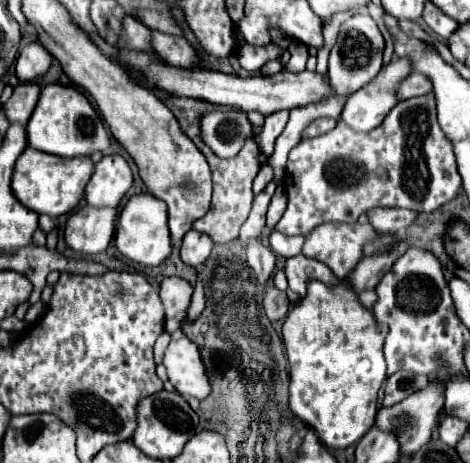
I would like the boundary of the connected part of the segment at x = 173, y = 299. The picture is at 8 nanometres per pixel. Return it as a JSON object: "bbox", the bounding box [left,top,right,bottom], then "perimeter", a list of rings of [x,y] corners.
{"bbox":[159,277,193,319],"perimeter":[[[179,277],[163,279],[161,289],[159,289],[159,297],[165,307],[165,317],[171,319],[171,317],[183,315],[189,307],[191,293],[193,293],[193,287],[185,279],[179,279]]]}

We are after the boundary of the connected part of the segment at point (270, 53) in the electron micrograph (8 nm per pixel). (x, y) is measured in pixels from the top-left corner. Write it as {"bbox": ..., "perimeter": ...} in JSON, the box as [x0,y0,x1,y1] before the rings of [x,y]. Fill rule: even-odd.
{"bbox":[239,43,281,73],"perimeter":[[[273,43],[265,45],[265,47],[253,47],[253,45],[243,45],[239,51],[239,63],[245,71],[255,73],[259,71],[267,61],[277,59],[281,55],[281,49]]]}

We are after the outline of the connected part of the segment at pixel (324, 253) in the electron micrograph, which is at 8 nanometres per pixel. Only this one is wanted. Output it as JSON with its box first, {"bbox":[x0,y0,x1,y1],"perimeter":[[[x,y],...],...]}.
{"bbox":[301,223,375,281],"perimeter":[[[325,223],[305,237],[301,253],[325,263],[343,281],[363,257],[361,249],[373,235],[375,229],[369,223]]]}

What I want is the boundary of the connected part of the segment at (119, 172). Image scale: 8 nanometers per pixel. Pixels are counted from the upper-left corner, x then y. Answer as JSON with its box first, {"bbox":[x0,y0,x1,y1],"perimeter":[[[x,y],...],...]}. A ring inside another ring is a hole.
{"bbox":[85,155,133,207],"perimeter":[[[105,155],[85,187],[85,203],[91,207],[117,207],[133,185],[133,175],[121,155]]]}

